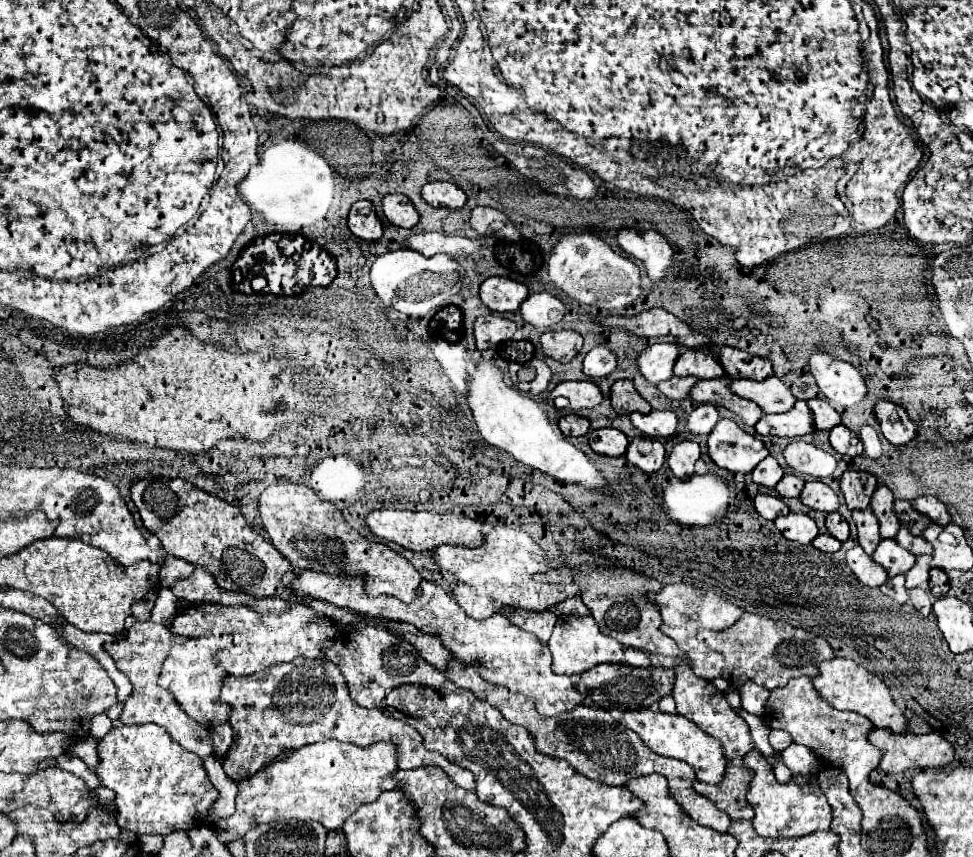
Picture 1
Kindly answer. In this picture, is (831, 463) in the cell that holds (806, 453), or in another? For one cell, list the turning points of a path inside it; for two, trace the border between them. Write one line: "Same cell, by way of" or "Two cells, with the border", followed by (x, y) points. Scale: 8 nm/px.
Same cell, by way of (817, 458)

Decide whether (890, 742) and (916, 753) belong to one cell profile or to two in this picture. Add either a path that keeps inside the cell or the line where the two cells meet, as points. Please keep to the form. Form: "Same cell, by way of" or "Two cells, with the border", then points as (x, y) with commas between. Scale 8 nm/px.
Same cell, by way of (903, 743)

